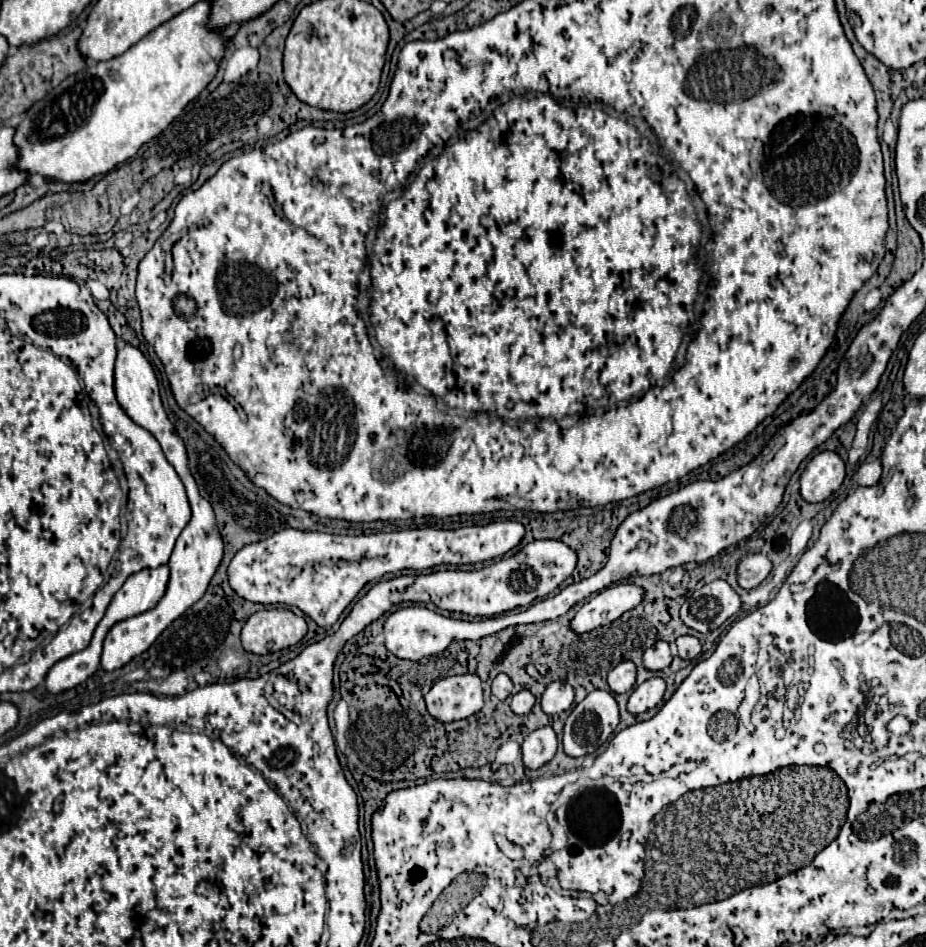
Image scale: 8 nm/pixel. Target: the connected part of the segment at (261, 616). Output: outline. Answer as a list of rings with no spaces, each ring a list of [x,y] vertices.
[[[263,609],[253,613],[243,631],[243,649],[255,655],[269,655],[297,645],[307,633],[307,623],[289,609]]]

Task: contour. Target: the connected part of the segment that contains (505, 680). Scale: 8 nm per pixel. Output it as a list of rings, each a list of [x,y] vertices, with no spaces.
[[[499,673],[495,679],[493,679],[493,695],[501,701],[505,701],[509,695],[511,695],[511,689],[513,689],[513,683],[511,679],[505,675],[505,673]]]

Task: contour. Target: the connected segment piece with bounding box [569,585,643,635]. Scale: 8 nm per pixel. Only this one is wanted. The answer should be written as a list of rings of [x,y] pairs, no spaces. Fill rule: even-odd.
[[[617,585],[591,597],[571,619],[569,627],[575,633],[589,633],[597,627],[605,627],[619,619],[625,611],[631,611],[643,597],[643,589],[635,585]]]

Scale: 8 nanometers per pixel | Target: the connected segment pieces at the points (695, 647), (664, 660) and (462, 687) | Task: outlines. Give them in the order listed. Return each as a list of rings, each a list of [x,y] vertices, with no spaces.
[[[683,635],[677,639],[677,649],[679,649],[679,657],[685,661],[695,659],[701,653],[701,643],[697,637],[691,635]]]
[[[657,641],[653,647],[649,647],[643,655],[643,665],[649,671],[663,671],[671,665],[671,651],[669,651],[669,643],[665,641]]]
[[[457,675],[437,681],[425,695],[427,711],[443,723],[461,721],[483,707],[483,687],[477,675]]]

